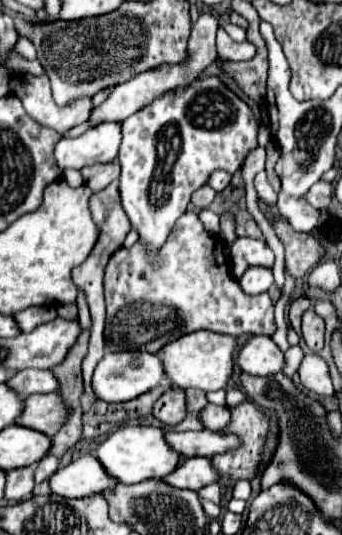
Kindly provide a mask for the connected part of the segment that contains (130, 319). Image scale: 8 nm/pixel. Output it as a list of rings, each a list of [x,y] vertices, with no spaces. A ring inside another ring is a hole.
[[[184,213],[166,245],[162,247],[162,271],[150,271],[144,259],[142,243],[120,249],[110,257],[104,277],[106,293],[106,329],[108,351],[150,351],[158,353],[166,343],[176,341],[198,329],[210,329],[224,335],[244,337],[250,333],[272,335],[274,303],[268,293],[246,295],[240,283],[230,275],[228,257],[218,235],[210,235],[198,213]],[[178,321],[178,325],[172,323]]]

